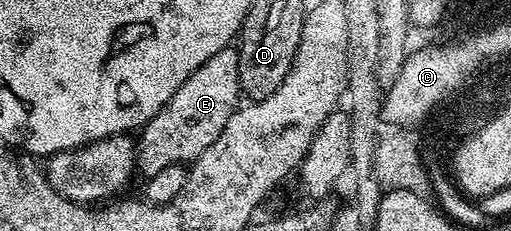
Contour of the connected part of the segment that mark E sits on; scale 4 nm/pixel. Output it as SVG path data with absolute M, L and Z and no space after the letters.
M226 48L217 52L217 56L209 56L209 60L173 92L169 104L142 127L143 139L137 142L137 170L140 175L144 174L144 179L156 176L170 165L194 162L213 140L217 140L241 102L238 54L238 49Z

